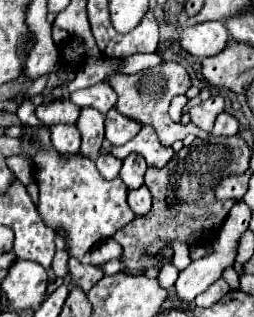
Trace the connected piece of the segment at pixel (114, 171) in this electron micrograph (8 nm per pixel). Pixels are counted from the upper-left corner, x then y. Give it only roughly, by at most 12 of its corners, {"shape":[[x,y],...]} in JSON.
{"shape":[[110,154],[98,156],[98,172],[106,180],[114,180],[120,172],[122,160]]}

